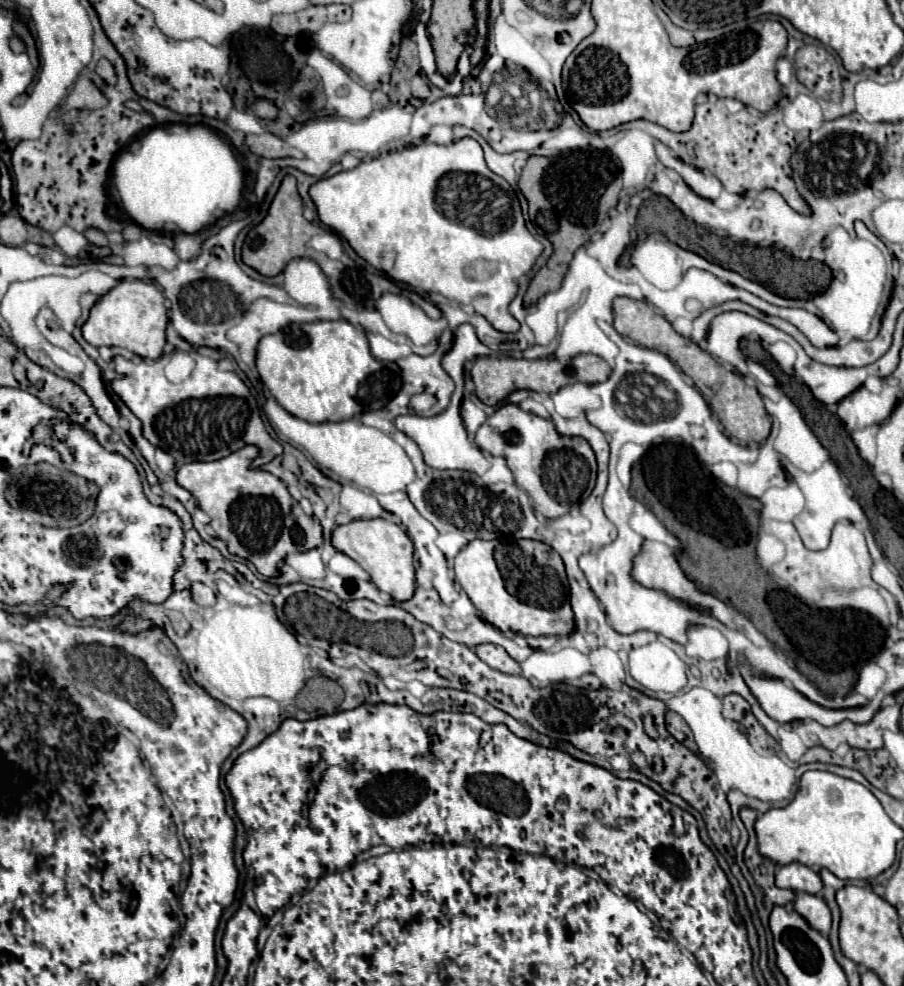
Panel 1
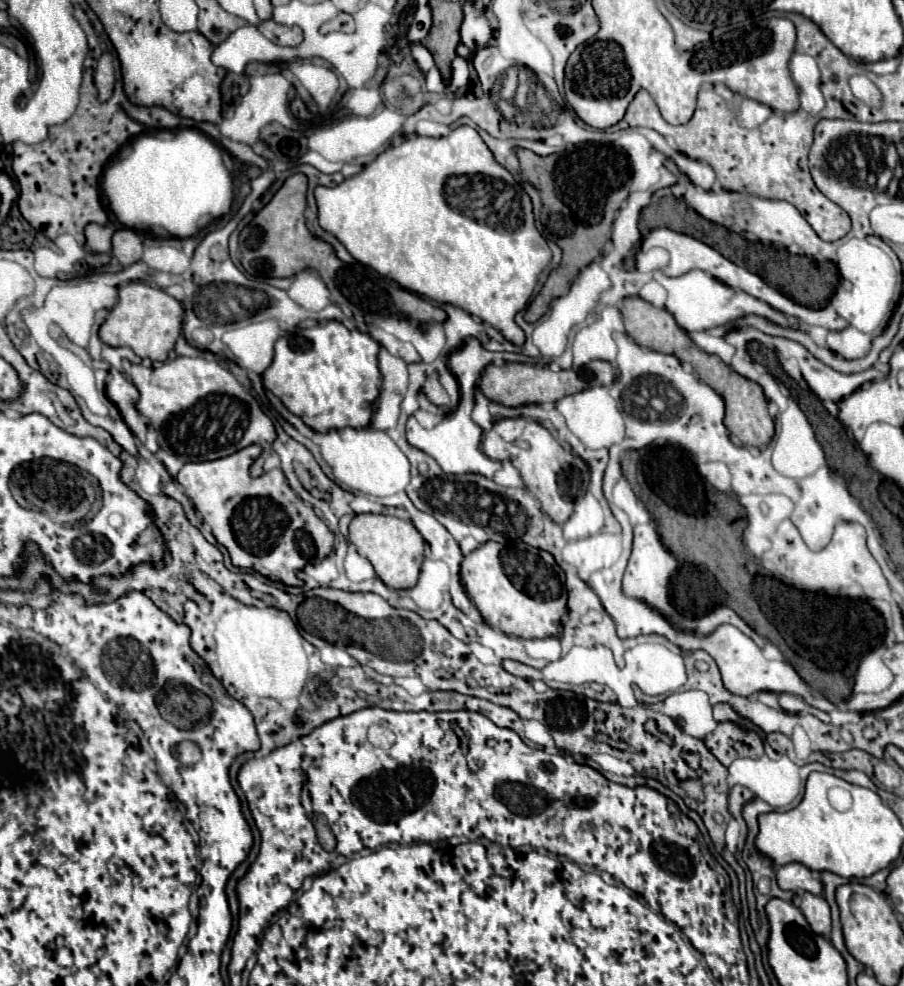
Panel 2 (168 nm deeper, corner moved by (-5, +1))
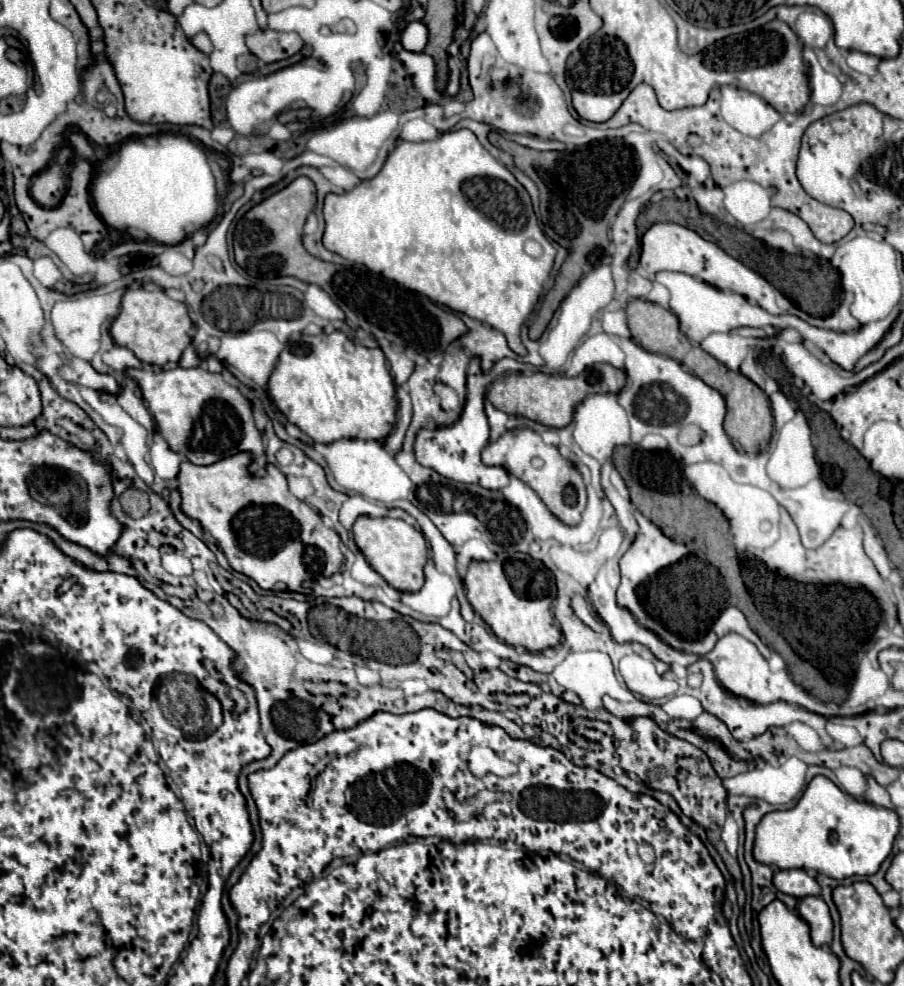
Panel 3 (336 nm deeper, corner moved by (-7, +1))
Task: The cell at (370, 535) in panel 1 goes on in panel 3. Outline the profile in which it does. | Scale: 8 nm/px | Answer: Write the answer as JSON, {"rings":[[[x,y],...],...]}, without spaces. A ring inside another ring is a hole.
{"rings":[[[362,515],[356,519],[354,527],[354,541],[366,561],[384,577],[388,585],[392,585],[398,591],[418,591],[424,585],[424,565],[426,565],[426,555],[428,555],[428,545],[424,535],[408,525],[402,519],[390,519],[390,517],[368,517]]]}

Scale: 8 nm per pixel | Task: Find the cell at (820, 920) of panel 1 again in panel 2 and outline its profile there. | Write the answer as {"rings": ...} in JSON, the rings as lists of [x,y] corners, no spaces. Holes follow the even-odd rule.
{"rings":[[[802,893],[800,911],[816,935],[822,935],[826,939],[830,937],[830,907],[824,897],[812,895],[812,893]]]}

